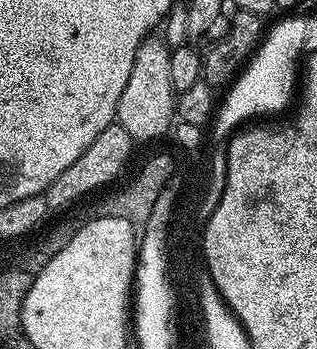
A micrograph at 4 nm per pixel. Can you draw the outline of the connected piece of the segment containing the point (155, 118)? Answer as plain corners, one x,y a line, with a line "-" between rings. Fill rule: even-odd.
150,37
139,45
139,53
135,53
135,65
131,65
131,77
127,77
127,89
123,89
123,97
119,97
116,122
134,141
141,139
157,139
160,135
167,136
175,123
175,92
171,85
171,48
165,44
164,38

